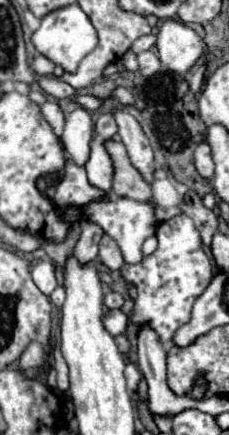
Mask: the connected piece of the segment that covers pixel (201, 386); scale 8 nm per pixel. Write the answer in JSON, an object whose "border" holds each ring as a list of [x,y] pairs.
{"border":[[[197,375],[197,377],[195,377],[195,381],[193,381],[193,387],[191,387],[191,391],[187,393],[187,397],[189,397],[189,399],[197,399],[197,401],[201,401],[201,399],[205,399],[207,387],[209,387],[207,379],[205,379],[203,375]]]}

